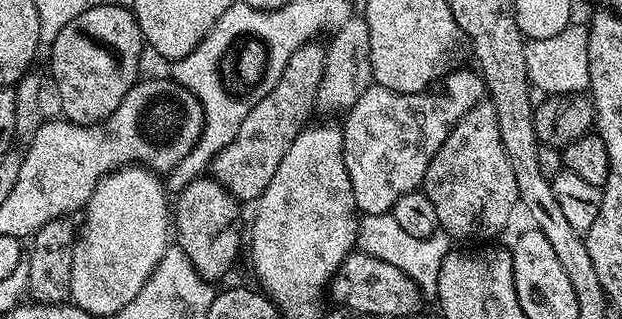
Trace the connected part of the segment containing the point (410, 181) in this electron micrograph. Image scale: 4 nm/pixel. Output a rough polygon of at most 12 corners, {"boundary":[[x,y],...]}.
{"boundary":[[478,70],[444,95],[373,85],[346,112],[355,206],[385,215],[484,102]]}

